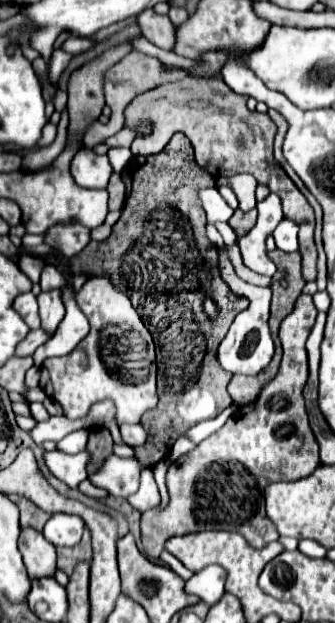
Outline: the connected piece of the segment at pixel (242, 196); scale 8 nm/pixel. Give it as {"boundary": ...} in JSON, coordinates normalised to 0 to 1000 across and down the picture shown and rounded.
{"boundary":[[[719,278],[719,281],[666,284],[666,287],[648,287],[648,297],[654,297],[654,300],[672,297],[672,300],[690,300],[690,303],[696,303],[696,310],[707,313],[707,323],[713,323],[713,335],[719,335],[725,342],[761,335],[761,329],[767,329],[767,319],[761,319],[767,291],[755,287],[755,281]]]}

